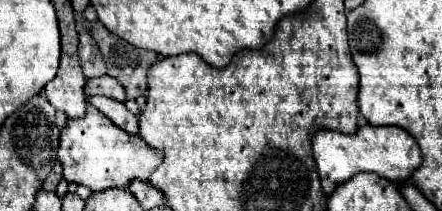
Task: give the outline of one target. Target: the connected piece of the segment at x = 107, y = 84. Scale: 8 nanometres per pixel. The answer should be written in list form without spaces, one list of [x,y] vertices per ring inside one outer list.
[[[103,75],[101,79],[89,79],[85,85],[85,95],[105,95],[121,103],[127,101],[127,95],[121,83],[109,75]]]

